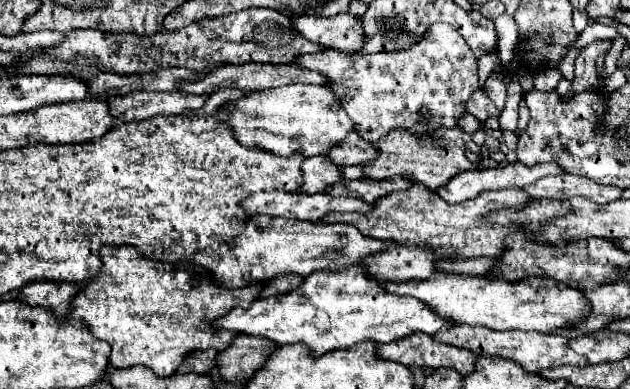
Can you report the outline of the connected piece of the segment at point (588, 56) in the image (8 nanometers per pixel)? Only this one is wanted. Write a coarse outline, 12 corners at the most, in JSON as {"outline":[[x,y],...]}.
{"outline":[[609,40],[583,48],[575,60],[571,90],[561,100],[577,92],[599,86],[595,60],[611,48]]}

